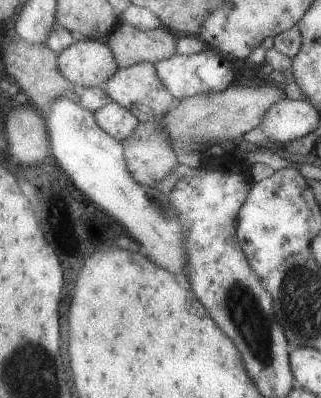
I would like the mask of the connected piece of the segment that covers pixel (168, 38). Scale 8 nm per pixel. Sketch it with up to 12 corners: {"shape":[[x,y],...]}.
{"shape":[[125,22],[106,38],[117,64],[168,59],[178,35]]}

